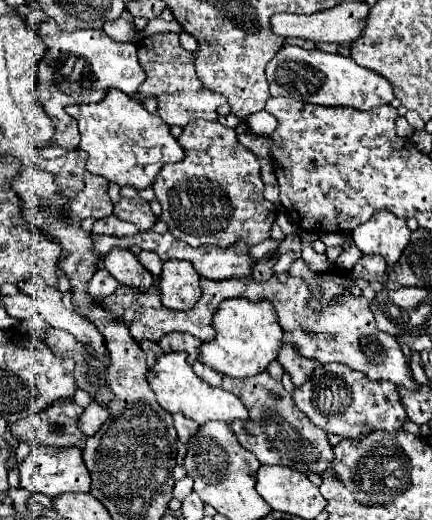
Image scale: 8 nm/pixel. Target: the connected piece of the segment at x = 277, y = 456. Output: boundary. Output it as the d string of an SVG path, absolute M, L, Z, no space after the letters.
M268 372L256 374L256 378L222 378L220 388L236 394L246 406L250 418L246 422L232 422L232 430L238 436L238 442L256 454L262 464L282 464L288 468L296 468L304 474L316 472L322 474L334 454L332 446L326 438L326 432L314 426L292 402L292 396L284 390L282 382L274 380Z

